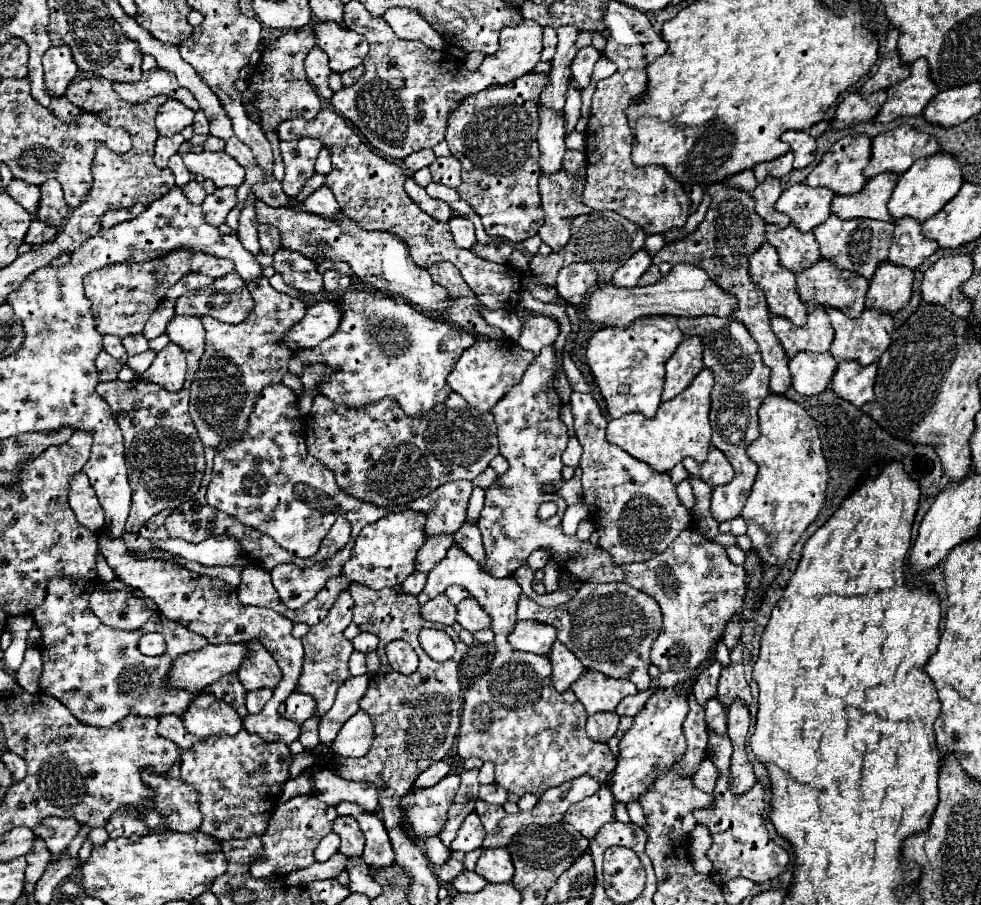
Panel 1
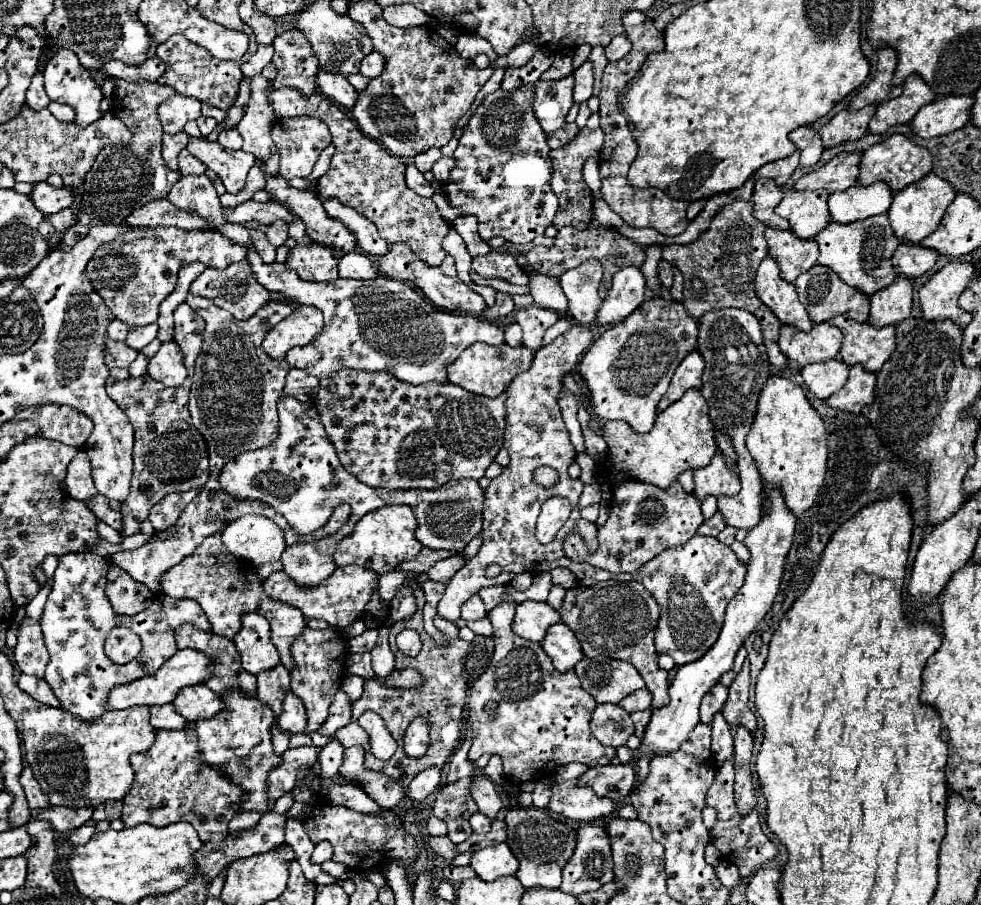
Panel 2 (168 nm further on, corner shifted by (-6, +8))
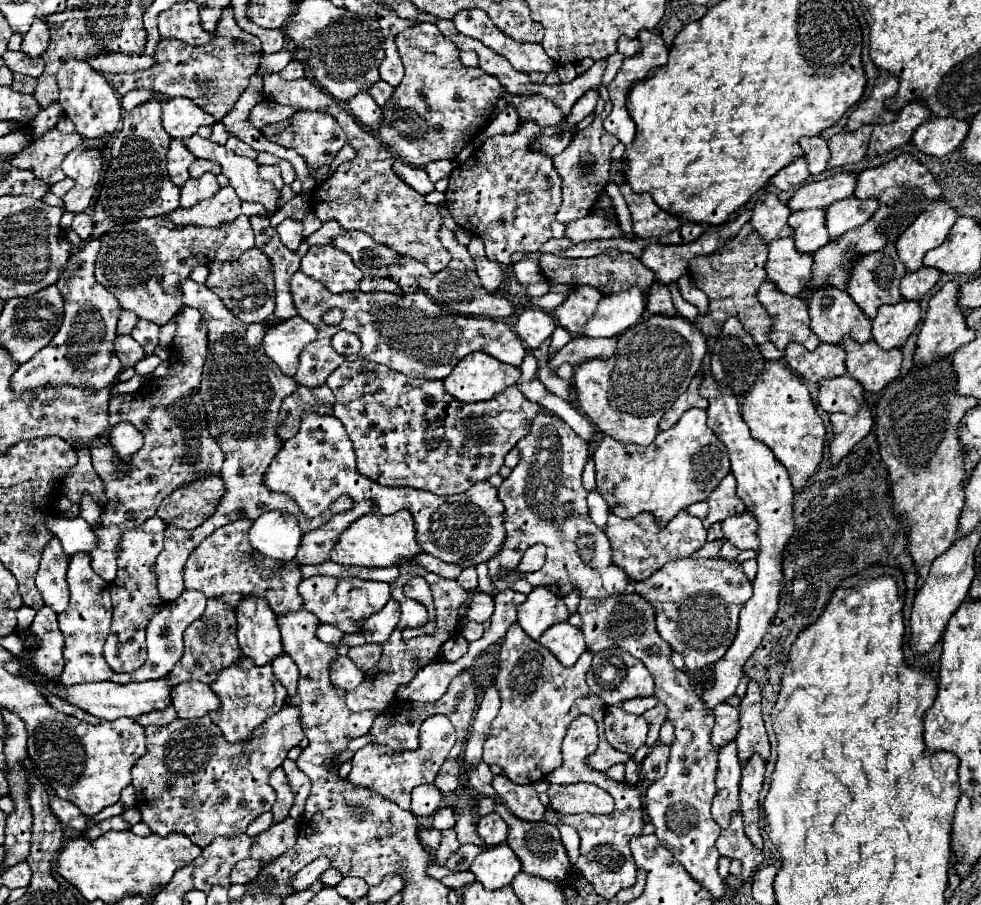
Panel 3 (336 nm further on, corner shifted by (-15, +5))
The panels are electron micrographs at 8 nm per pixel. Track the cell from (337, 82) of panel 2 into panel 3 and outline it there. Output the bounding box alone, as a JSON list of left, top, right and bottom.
[347,93,381,129]

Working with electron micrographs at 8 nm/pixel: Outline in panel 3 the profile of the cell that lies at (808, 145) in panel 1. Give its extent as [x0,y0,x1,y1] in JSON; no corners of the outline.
[801,137,831,175]

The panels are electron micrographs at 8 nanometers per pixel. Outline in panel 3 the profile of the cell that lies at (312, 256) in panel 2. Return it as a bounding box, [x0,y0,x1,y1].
[301,245,363,293]

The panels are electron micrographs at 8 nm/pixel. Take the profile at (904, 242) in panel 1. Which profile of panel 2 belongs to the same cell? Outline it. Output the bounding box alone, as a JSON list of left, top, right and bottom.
[892,242,938,278]

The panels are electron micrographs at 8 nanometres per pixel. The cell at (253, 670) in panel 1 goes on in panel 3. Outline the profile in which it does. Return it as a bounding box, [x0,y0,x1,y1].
[235,597,283,665]

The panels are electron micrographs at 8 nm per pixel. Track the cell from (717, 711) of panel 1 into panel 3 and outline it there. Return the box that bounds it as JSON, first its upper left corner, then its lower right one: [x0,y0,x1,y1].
[713,743,741,829]

